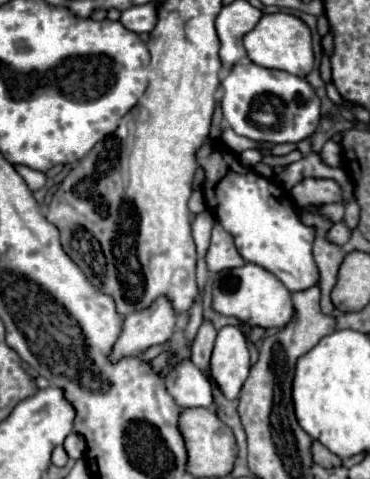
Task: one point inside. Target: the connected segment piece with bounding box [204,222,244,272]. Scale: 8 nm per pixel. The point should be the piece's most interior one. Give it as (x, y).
(221, 255)

